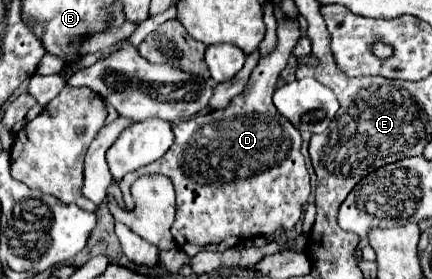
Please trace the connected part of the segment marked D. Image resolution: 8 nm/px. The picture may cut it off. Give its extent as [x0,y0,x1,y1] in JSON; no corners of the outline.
[120,23,310,257]

